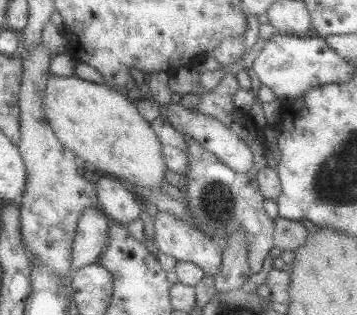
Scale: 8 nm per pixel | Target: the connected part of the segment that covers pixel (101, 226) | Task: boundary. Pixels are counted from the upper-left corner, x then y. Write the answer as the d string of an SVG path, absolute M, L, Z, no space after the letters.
M99 207L87 208L80 215L72 248L72 273L99 262L107 247L110 222Z

